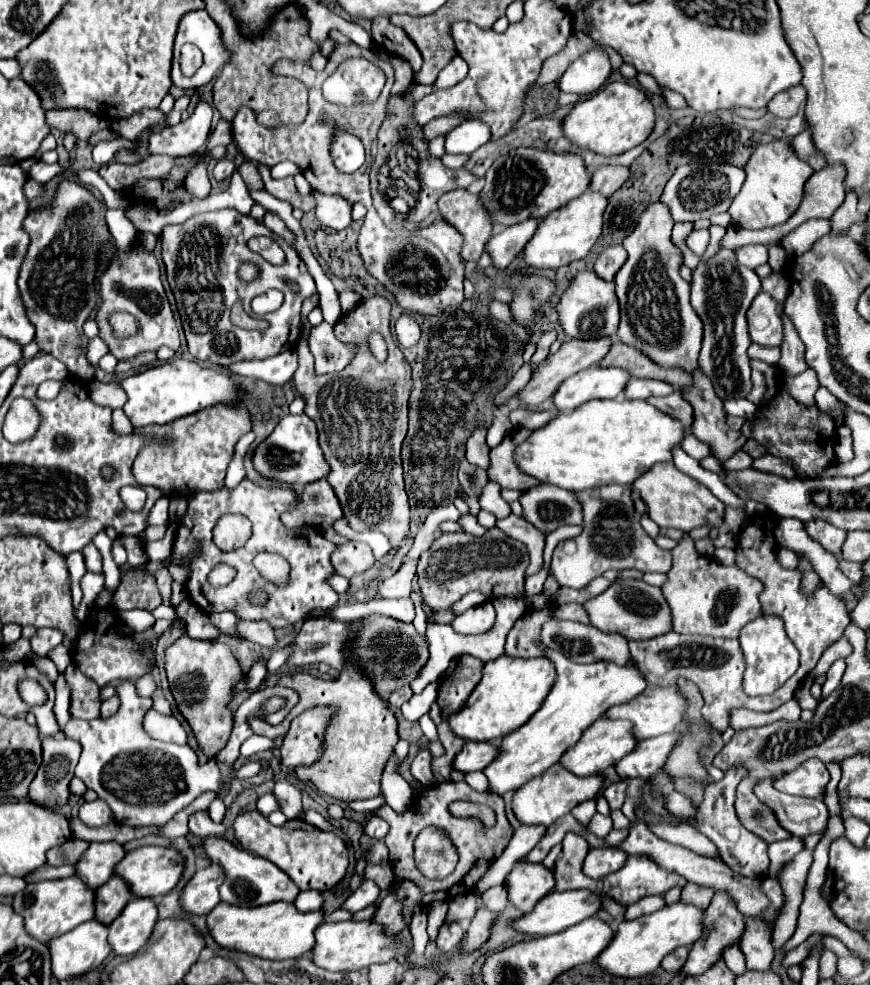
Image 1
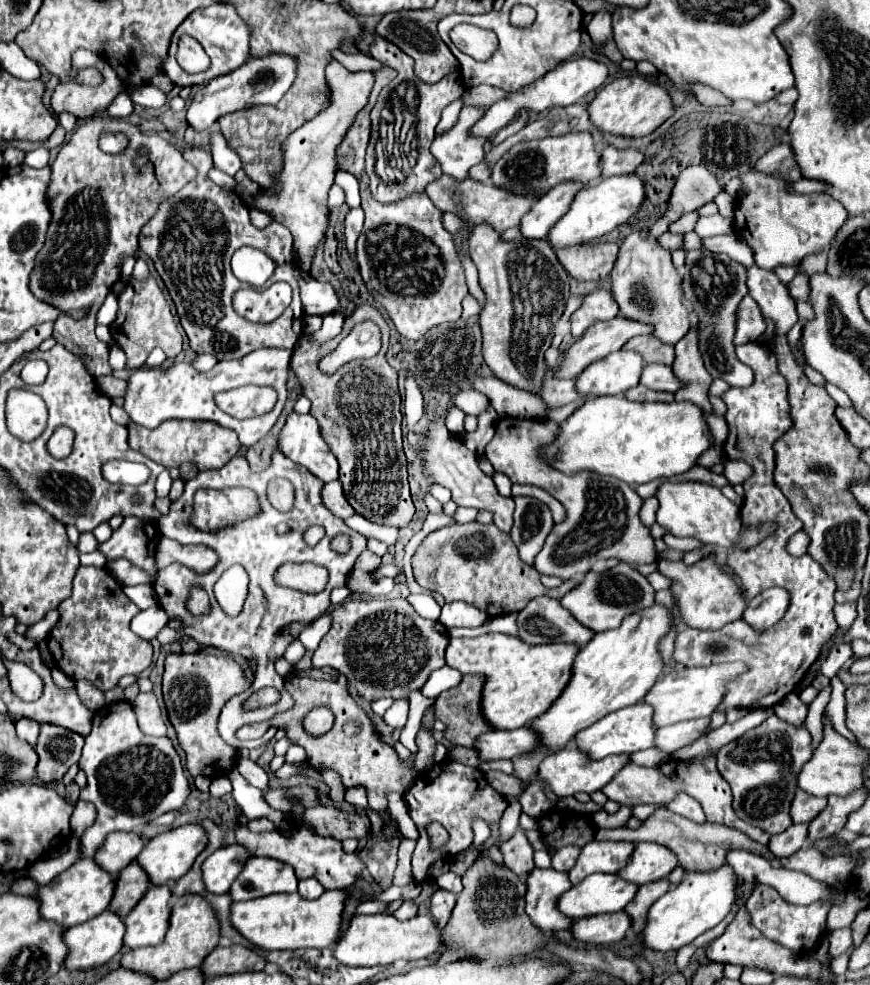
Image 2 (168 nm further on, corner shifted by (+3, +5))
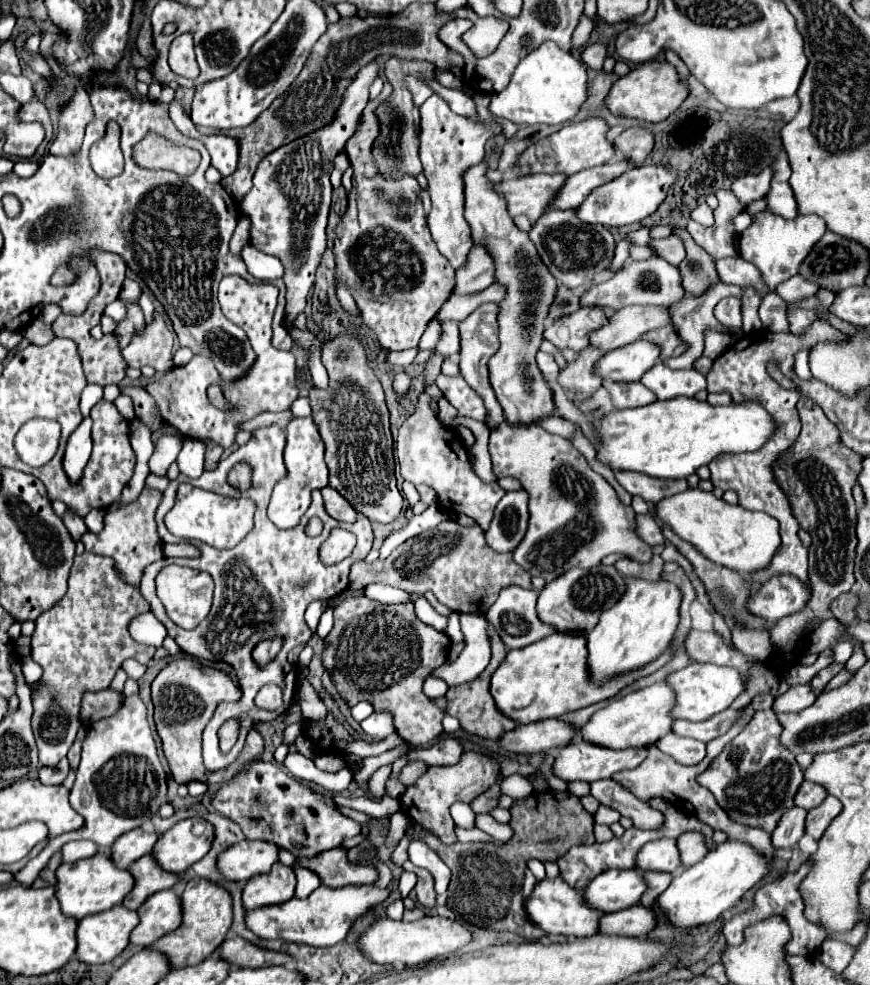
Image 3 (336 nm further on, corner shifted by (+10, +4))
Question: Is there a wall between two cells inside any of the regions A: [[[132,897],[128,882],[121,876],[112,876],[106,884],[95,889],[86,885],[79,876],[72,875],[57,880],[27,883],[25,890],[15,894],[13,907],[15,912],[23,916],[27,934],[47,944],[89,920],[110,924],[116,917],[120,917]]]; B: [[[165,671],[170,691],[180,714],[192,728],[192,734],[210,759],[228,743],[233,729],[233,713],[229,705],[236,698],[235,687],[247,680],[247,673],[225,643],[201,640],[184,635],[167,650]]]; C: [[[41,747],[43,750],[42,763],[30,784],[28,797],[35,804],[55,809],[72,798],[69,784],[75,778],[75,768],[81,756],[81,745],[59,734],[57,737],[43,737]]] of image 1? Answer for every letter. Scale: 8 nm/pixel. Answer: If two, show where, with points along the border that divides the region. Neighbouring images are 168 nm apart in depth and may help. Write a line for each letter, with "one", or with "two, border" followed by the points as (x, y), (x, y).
A: two, border (96, 889), (94, 903), (95, 918)
B: one
C: one

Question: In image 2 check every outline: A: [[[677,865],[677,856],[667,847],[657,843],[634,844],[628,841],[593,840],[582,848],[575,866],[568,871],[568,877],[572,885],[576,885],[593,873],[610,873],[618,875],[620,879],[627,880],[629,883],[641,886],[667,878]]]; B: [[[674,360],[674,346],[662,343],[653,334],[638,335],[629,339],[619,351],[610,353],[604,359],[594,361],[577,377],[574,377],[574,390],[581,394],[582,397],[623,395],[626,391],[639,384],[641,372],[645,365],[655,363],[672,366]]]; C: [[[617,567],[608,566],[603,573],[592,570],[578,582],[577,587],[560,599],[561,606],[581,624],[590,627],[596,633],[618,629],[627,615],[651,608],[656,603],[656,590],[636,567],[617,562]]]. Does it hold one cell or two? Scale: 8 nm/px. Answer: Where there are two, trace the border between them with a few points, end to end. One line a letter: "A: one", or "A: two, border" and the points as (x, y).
A: two, border (635, 844), (627, 862), (615, 873)
B: two, border (622, 348), (634, 351), (645, 364)
C: one

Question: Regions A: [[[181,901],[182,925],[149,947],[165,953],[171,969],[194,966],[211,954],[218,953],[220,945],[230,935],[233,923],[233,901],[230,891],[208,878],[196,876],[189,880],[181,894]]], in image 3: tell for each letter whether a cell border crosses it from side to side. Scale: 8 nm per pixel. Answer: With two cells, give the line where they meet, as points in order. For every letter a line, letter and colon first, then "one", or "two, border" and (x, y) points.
A: one

